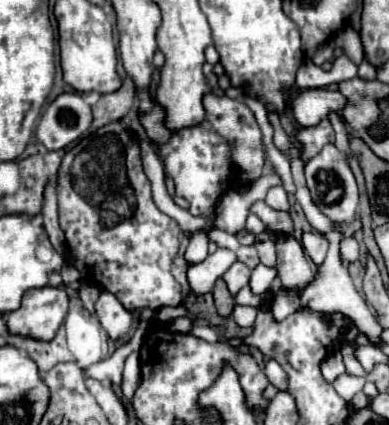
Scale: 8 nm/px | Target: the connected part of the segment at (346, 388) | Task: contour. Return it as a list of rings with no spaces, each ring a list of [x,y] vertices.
[[[340,375],[340,377],[334,381],[336,393],[338,393],[342,399],[346,399],[346,401],[350,401],[358,391],[362,391],[362,387],[364,387],[364,379],[362,379],[362,377],[354,377],[354,375]]]

